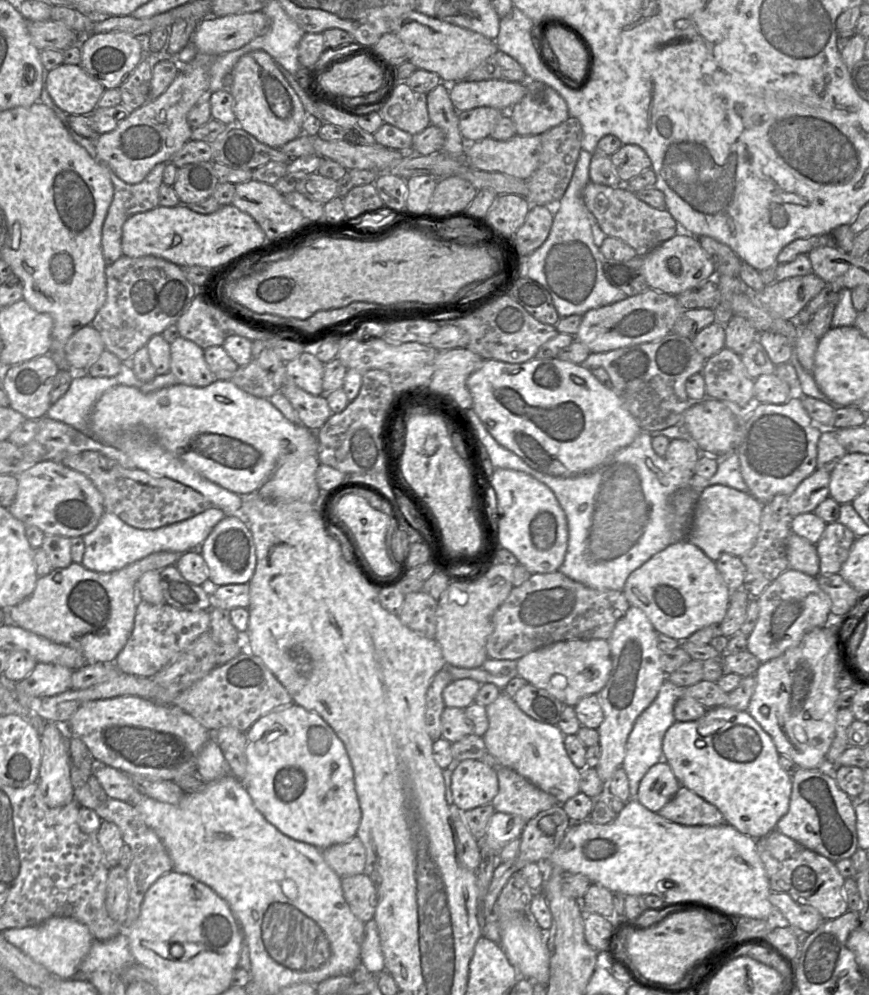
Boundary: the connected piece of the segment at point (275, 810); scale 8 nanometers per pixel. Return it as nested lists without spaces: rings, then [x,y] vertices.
[[[291,703],[261,716],[246,731],[247,769],[243,778],[254,806],[286,836],[319,849],[348,841],[356,836],[361,809],[354,787],[354,772],[344,743],[316,712]]]

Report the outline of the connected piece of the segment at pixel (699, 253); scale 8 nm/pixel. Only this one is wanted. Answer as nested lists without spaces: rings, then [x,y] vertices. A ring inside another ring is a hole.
[[[683,232],[661,243],[643,257],[643,273],[651,289],[674,296],[696,288],[717,275],[714,263],[698,239]]]

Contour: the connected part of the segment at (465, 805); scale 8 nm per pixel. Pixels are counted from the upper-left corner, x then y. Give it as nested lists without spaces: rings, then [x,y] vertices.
[[[480,760],[461,761],[452,774],[456,811],[465,812],[492,803],[499,791],[496,771]]]

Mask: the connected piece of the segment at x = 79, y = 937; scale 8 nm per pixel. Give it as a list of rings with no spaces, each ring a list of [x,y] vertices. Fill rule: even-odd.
[[[52,917],[36,926],[7,929],[2,935],[9,943],[60,979],[72,979],[77,974],[94,939],[86,925],[68,917]]]

